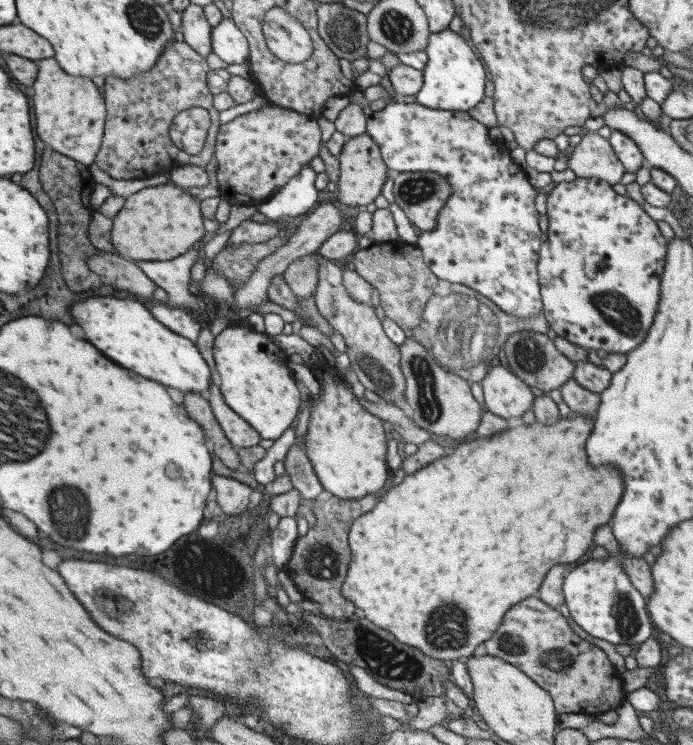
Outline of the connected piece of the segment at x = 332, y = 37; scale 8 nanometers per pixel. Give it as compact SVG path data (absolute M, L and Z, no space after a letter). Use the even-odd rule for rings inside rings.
M319 3L315 10L319 38L339 59L349 62L366 57L366 16L341 3Z

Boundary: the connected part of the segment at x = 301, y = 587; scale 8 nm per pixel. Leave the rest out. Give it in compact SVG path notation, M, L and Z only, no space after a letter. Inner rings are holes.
M332 495L311 500L310 509L315 515L315 523L308 528L305 536L294 537L289 560L284 570L294 582L298 592L309 600L319 604L319 611L327 618L348 619L355 612L355 606L340 591L347 565L351 560L348 548L348 530L358 517L369 512L377 503L373 495L361 499L339 499Z

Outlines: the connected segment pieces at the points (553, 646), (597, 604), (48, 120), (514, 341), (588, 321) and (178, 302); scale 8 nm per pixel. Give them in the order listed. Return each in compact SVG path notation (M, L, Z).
M527 597L507 609L501 625L483 644L487 655L496 656L512 664L548 692L557 715L562 712L573 712L598 716L605 711L615 710L626 698L622 689L621 674L611 665L603 650L573 633L566 619L557 610L549 608L535 597Z
M608 555L574 567L563 577L562 593L570 618L589 636L635 648L650 637L652 624L645 608L647 600L632 587L620 561Z
M53 58L39 60L37 66L39 72L33 82L35 96L31 96L35 108L35 132L55 152L87 167L94 162L101 144L106 115L104 98L91 79L67 76Z
M521 330L507 337L497 354L489 361L487 370L496 365L503 366L507 371L518 376L525 384L535 386L548 394L550 390L558 389L572 378L575 364L554 347L554 342L547 335Z
M593 176L589 178L575 177L573 181L556 183L555 187L548 192L546 199L547 206L547 239L543 242L543 246L538 250L538 261L535 270L537 270L538 283L540 286L540 299L542 304L542 315L545 317L548 326L555 332L556 336L560 336L565 340L575 344L578 347L591 350L605 350L607 353L619 353L625 355L631 352L636 346L639 346L651 323L653 322L656 308L658 307L660 297L660 278L663 274L663 260L666 253L665 239L659 233L653 221L641 209L635 201L627 195L617 195L611 186L600 179L595 179Z
M191 248L177 258L153 262L138 260L136 265L151 282L167 293L167 304L190 313L203 314L206 302L199 299L200 293L189 284L190 268L195 261L196 251Z

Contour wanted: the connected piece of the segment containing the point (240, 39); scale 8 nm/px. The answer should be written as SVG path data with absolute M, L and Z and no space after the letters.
M221 16L221 21L210 31L211 53L227 65L242 64L248 56L248 43L235 27L233 20Z

